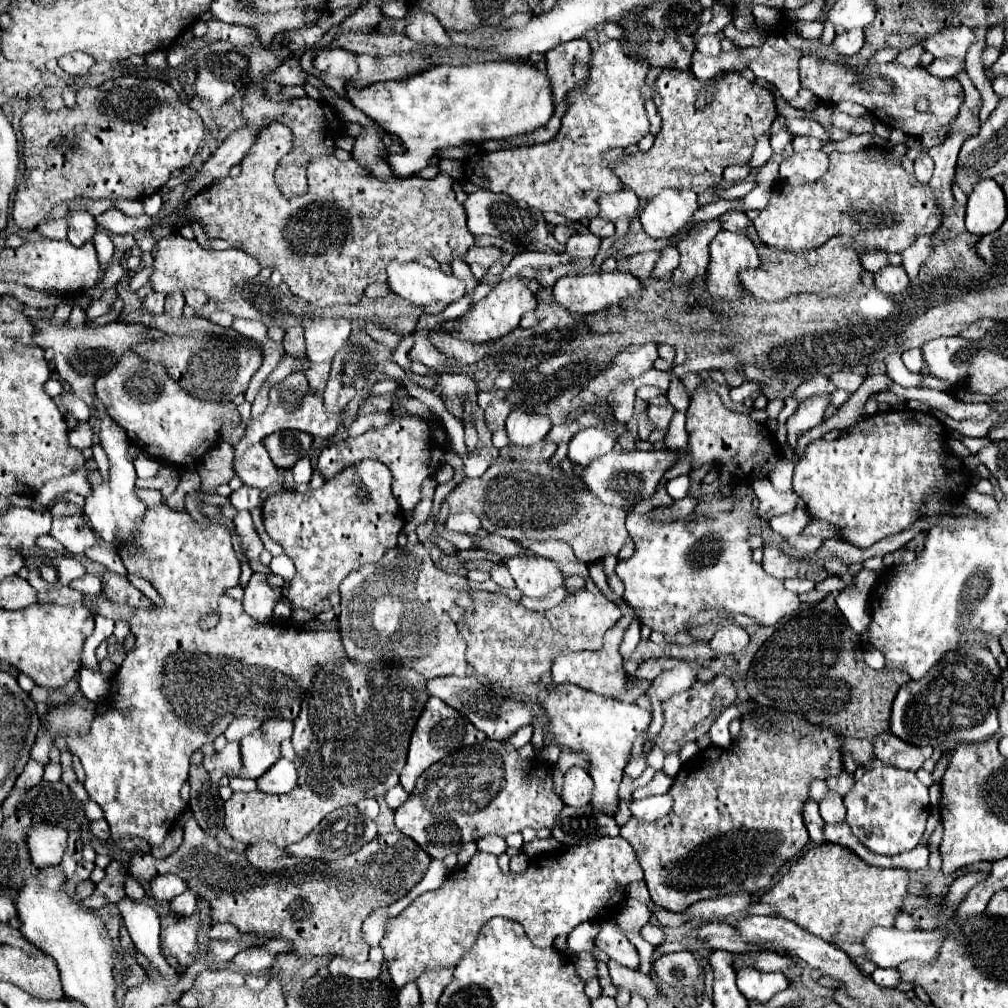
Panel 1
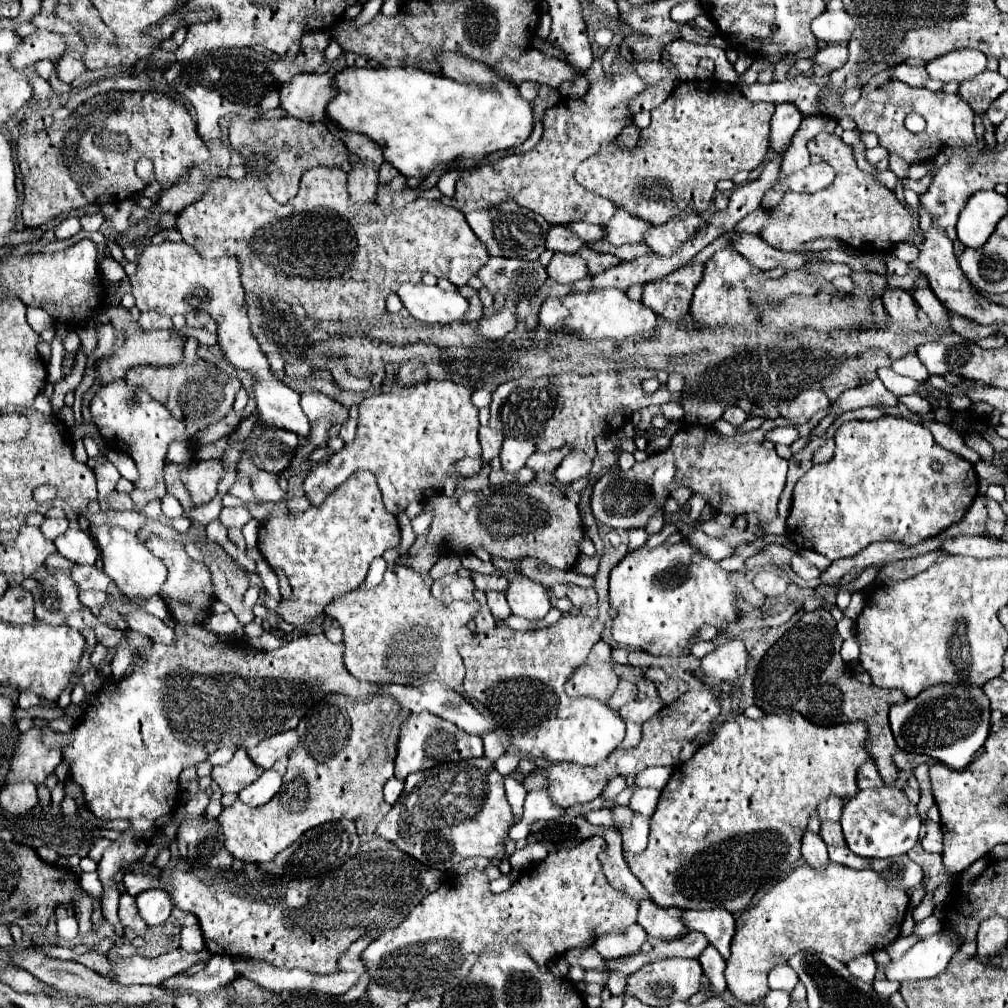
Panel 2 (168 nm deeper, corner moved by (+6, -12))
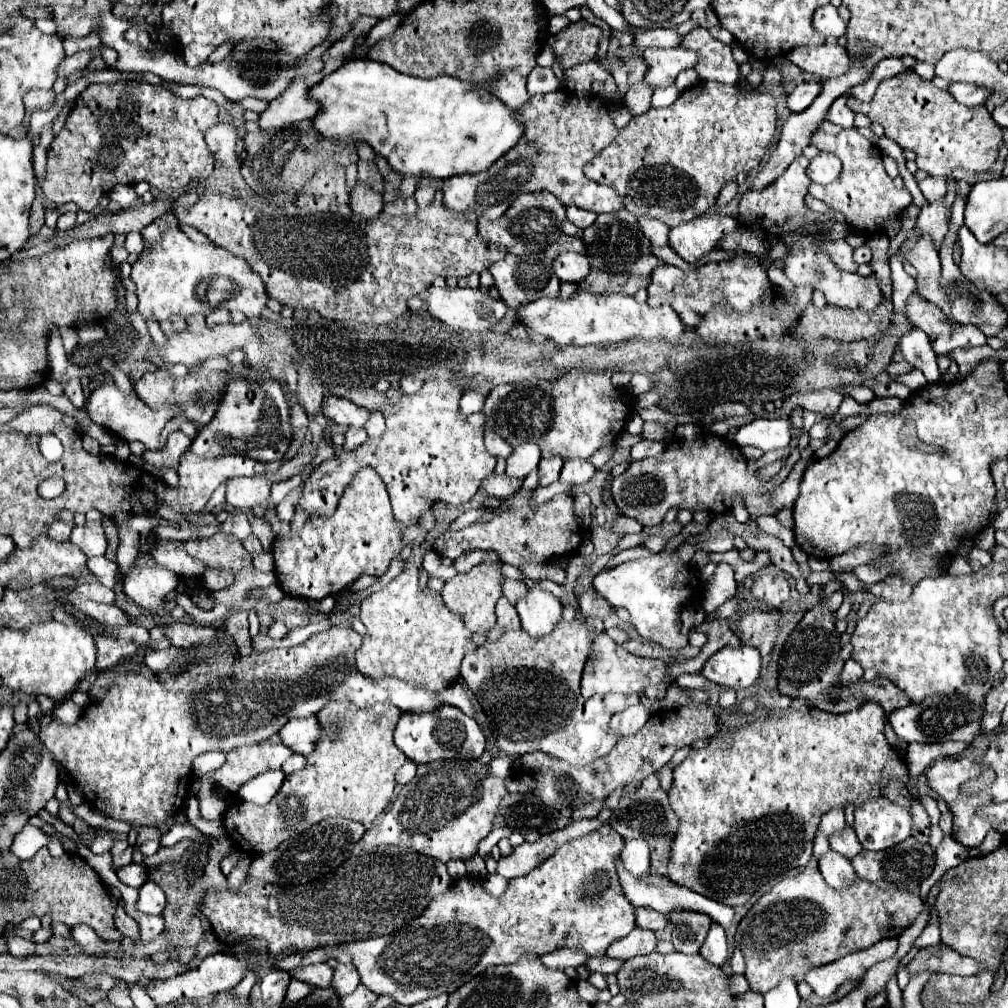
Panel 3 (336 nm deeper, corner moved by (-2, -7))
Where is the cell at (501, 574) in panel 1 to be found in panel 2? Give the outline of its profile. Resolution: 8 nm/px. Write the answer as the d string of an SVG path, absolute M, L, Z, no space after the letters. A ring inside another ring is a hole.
M489 591L489 593L487 593L487 605L489 605L489 609L491 609L491 613L495 615L495 619L497 619L497 621L507 619L507 617L511 615L509 605L507 605L507 599L505 599L505 595L503 595L503 593Z

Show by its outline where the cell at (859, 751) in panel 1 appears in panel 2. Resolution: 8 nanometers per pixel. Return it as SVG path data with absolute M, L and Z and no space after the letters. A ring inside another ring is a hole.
M867 761L861 767L861 771L857 775L857 785L859 785L859 789L869 789L869 787L879 789L879 787L883 787L883 779L881 779L881 775L879 775L873 761Z

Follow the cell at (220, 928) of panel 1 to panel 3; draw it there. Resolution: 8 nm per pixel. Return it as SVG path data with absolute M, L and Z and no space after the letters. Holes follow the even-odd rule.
M313 964L291 972L291 978L301 980L305 984L313 984L317 988L327 988L333 980L333 970L327 964Z

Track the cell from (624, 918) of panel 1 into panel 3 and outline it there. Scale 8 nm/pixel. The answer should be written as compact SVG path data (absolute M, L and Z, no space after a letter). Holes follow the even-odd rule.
M635 928L625 938L615 940L607 948L607 956L619 958L619 960L629 960L629 958L635 958L635 956L645 956L645 954L655 952L655 946L657 946L657 938L651 930Z

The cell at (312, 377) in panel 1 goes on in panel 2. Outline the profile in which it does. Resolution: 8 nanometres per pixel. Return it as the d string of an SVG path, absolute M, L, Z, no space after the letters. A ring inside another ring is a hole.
M305 391L305 393L301 395L301 407L303 407L303 411L305 411L305 415L309 417L311 423L325 419L325 421L329 421L331 425L341 425L341 423L345 423L345 421L349 419L349 409L347 409L347 407L335 405L335 401L333 401L331 397L327 397L327 395L319 393L319 391Z

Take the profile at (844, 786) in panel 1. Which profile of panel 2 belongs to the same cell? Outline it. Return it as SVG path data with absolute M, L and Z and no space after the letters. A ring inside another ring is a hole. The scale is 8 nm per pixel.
M829 797L827 801L823 801L817 807L817 813L819 813L821 821L839 821L841 809L843 809L843 801L839 797Z

